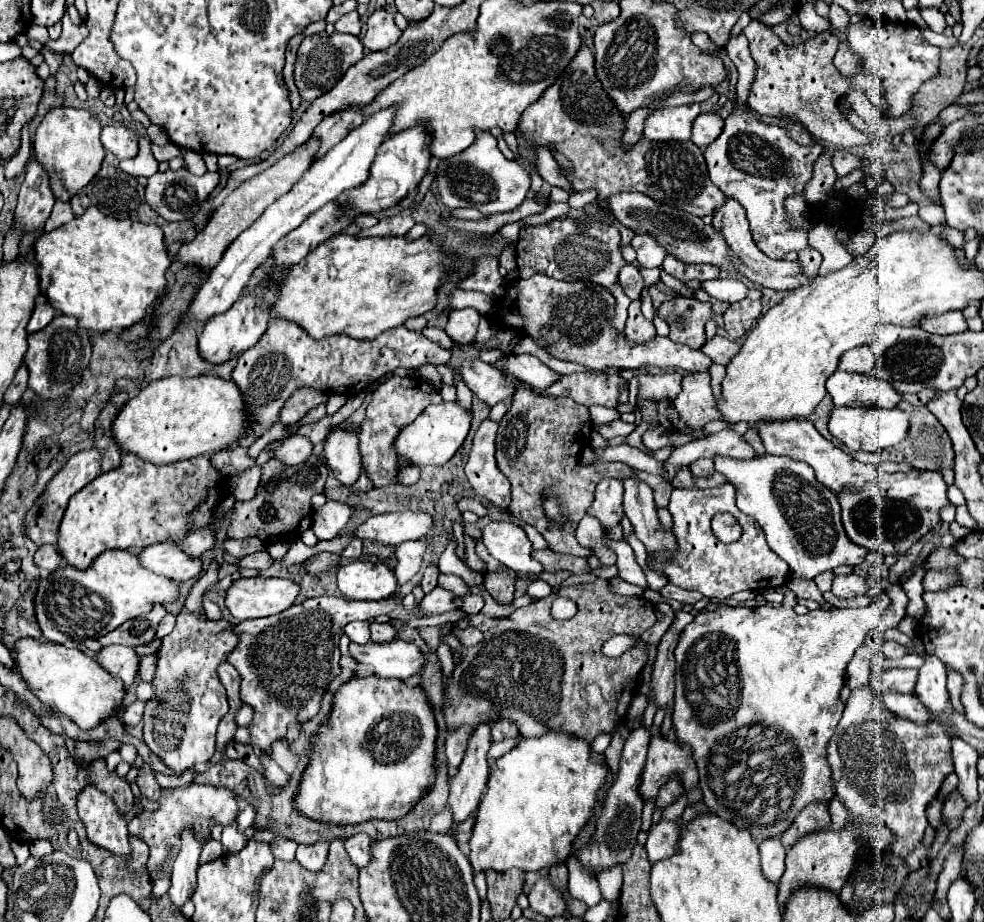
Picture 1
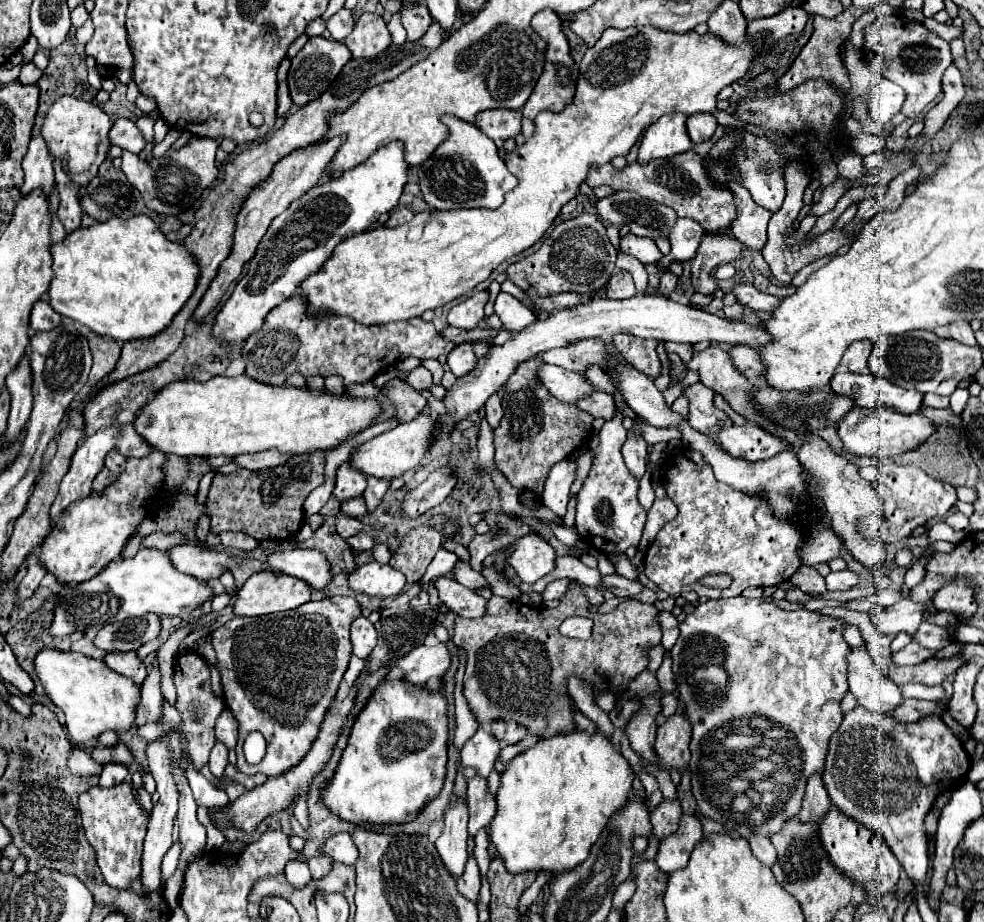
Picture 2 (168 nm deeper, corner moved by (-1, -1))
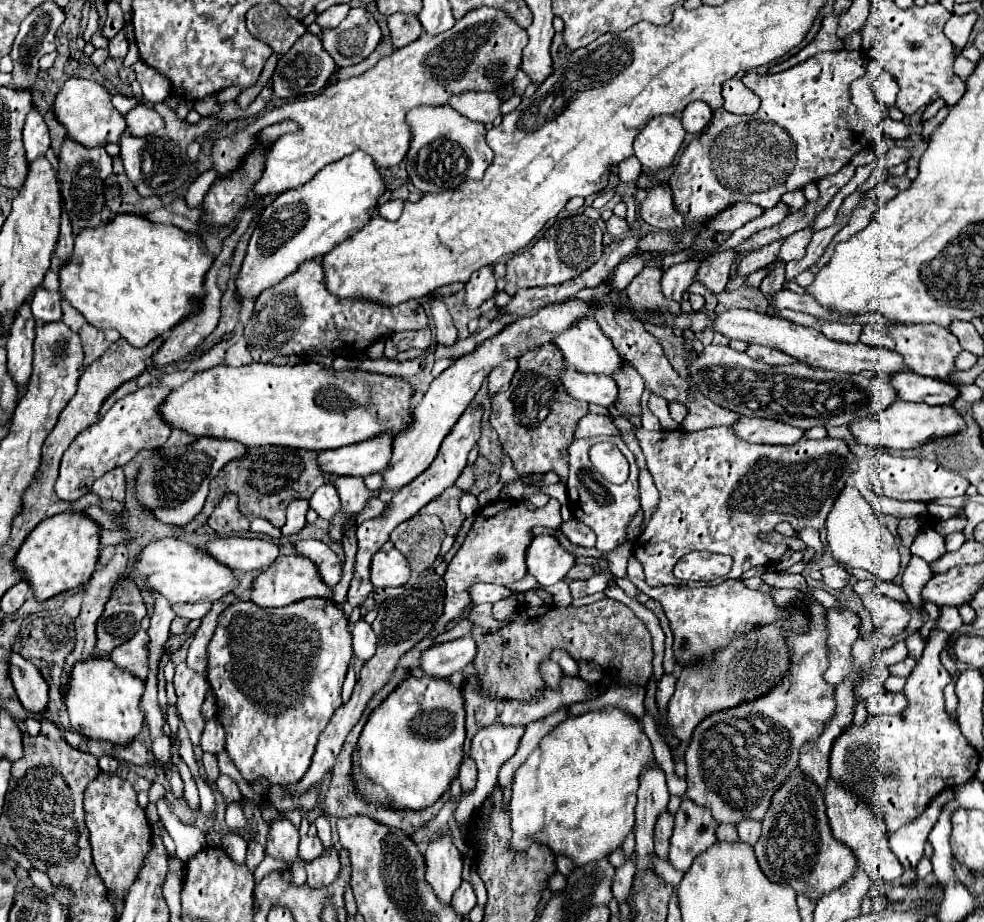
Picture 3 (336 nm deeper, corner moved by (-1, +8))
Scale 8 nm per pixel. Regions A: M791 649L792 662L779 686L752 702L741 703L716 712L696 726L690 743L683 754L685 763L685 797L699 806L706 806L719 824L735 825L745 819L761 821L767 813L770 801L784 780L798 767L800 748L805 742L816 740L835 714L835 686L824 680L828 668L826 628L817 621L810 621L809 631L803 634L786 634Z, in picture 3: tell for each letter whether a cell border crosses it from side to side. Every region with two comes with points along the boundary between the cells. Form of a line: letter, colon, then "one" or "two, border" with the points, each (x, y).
A: one

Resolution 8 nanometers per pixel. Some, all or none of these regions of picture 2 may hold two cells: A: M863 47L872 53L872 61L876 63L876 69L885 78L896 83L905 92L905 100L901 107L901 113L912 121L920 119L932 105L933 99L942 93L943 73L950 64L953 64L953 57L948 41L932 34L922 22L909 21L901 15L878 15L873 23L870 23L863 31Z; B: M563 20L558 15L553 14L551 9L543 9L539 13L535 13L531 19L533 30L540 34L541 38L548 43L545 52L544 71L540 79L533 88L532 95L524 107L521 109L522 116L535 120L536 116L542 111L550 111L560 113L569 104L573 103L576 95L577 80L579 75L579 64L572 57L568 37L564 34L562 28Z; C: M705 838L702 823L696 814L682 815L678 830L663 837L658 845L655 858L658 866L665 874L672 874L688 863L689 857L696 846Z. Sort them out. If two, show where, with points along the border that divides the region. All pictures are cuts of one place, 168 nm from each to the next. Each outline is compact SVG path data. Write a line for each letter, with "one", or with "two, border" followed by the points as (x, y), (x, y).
A: one
B: one
C: one

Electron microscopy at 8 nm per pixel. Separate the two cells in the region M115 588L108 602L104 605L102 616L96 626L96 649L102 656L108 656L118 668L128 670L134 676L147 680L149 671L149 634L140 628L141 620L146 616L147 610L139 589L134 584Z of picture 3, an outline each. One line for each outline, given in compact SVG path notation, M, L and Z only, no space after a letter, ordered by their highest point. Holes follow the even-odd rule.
M134 584L115 588L104 605L102 616L96 626L96 649L102 656L128 642L140 630L141 620L147 610L139 589Z
M140 628L134 637L121 646L117 646L108 657L118 668L128 670L134 676L141 678L142 681L146 681L151 670L147 630Z

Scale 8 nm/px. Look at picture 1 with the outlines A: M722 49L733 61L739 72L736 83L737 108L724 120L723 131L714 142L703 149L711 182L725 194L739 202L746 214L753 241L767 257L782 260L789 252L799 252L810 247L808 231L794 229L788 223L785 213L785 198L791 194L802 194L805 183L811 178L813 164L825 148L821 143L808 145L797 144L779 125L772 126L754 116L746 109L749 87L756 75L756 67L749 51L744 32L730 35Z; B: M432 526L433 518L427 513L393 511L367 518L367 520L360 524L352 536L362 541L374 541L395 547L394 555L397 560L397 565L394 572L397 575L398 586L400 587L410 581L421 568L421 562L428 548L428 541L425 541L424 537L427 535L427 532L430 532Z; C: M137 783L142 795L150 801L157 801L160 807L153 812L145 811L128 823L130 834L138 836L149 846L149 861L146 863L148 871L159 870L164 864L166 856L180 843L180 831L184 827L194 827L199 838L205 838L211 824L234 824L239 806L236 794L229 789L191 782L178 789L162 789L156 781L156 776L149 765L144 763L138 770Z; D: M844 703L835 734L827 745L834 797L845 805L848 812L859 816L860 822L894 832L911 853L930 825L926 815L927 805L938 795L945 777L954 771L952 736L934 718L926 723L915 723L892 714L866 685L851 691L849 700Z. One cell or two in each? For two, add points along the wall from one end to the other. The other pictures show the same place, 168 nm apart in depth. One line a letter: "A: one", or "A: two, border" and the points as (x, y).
A: one
B: two, border (423, 539), (408, 540), (399, 543), (395, 547)
C: one
D: one

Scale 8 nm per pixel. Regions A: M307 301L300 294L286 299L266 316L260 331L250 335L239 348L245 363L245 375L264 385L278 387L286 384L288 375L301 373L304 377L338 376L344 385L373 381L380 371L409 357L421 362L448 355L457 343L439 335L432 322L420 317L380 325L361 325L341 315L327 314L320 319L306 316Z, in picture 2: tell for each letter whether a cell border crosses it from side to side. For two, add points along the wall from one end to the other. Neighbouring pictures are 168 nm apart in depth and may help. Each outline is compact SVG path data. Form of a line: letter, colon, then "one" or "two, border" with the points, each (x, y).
A: one

